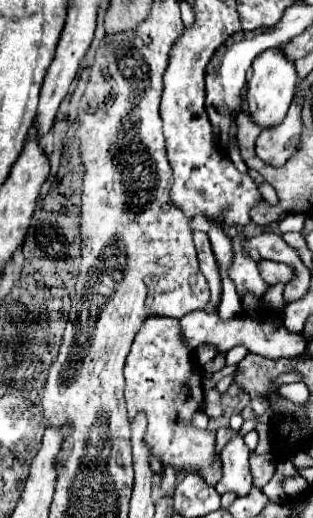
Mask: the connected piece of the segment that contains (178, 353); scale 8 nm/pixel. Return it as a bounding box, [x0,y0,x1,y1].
[126,318,222,487]

